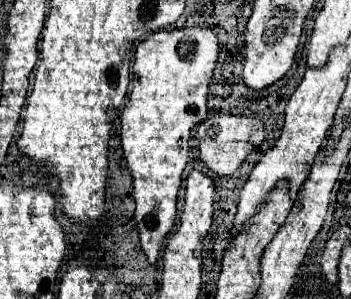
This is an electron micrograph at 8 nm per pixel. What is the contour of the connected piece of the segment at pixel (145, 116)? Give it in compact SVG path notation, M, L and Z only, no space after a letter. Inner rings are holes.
M187 26L177 30L157 30L139 42L135 52L135 78L129 102L121 112L121 146L125 160L133 174L135 218L141 238L141 248L149 262L155 264L163 238L171 232L177 216L177 192L181 188L181 174L189 162L191 128L207 116L207 92L213 68L219 58L219 38L207 26Z

